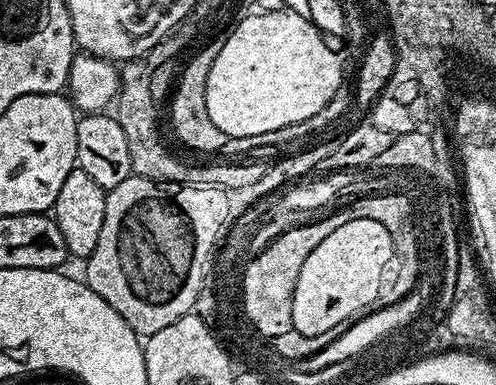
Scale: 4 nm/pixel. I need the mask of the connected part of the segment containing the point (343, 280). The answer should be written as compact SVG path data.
M353 219L342 223L338 231L333 231L310 251L306 263L302 263L302 271L298 271L292 300L292 326L304 333L321 332L328 329L328 325L336 325L340 317L348 317L352 309L360 309L364 301L372 301L384 261L388 261L388 236L380 225Z

